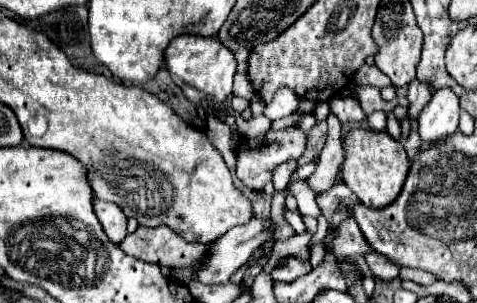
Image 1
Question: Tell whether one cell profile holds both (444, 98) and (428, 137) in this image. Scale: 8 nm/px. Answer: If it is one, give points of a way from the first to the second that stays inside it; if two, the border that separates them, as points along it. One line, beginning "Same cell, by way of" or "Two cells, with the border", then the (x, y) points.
Same cell, by way of (444, 114)

